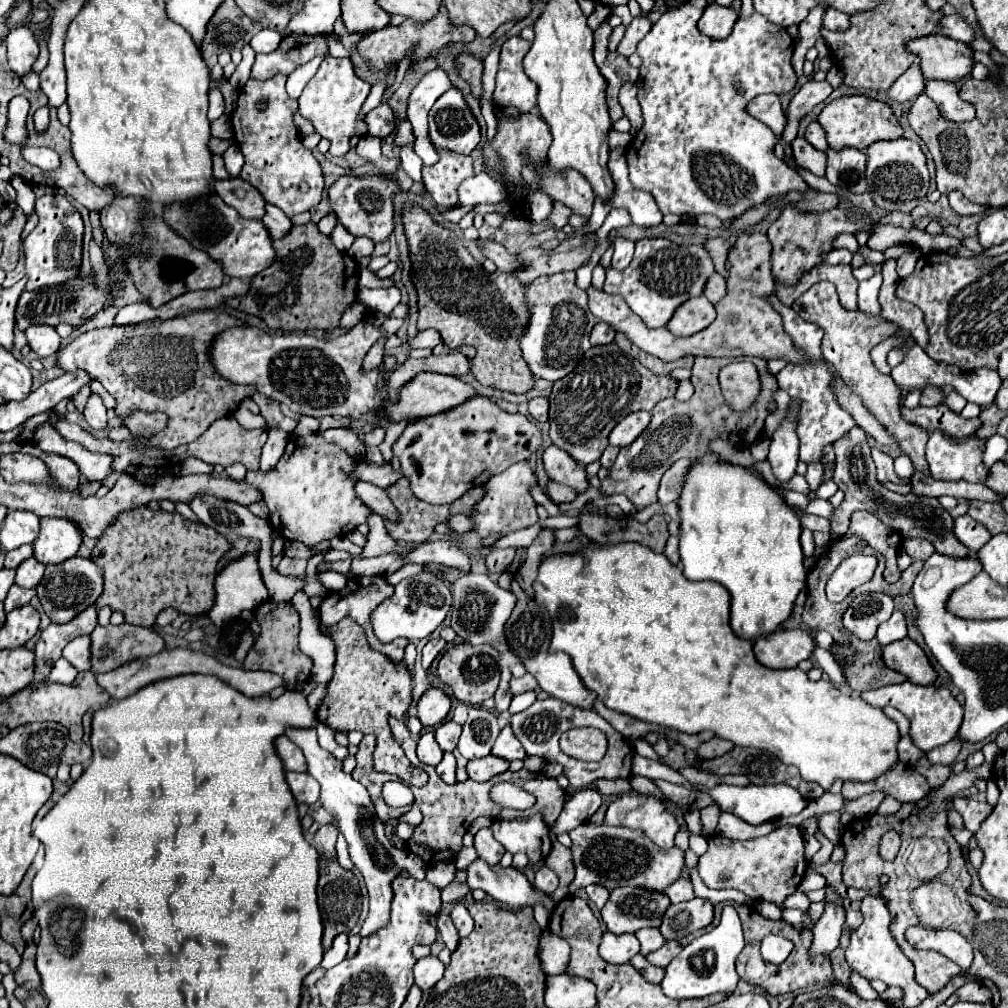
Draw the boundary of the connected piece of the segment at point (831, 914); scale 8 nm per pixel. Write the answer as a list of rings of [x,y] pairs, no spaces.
[[[826,905],[824,915],[816,921],[812,929],[812,947],[810,947],[810,957],[816,955],[830,955],[840,941],[840,931],[844,925],[844,909],[840,905]]]

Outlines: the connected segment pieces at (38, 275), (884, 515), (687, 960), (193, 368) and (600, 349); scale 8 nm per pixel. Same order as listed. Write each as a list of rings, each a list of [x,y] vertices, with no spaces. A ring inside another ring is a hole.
[[[44,195],[36,199],[36,215],[40,221],[34,227],[34,231],[24,239],[28,291],[66,283],[66,279],[62,279],[62,269],[80,267],[82,261],[84,225],[82,225],[82,215],[76,211],[76,207],[64,195]]]
[[[854,427],[842,439],[838,439],[834,443],[834,451],[836,451],[834,483],[846,493],[846,497],[840,503],[840,507],[836,509],[836,513],[832,515],[832,533],[840,535],[840,537],[846,533],[848,519],[850,519],[852,511],[870,511],[872,515],[882,519],[882,523],[886,523],[890,529],[900,531],[900,535],[904,535],[904,537],[928,539],[936,547],[936,551],[942,553],[942,555],[954,555],[954,557],[968,555],[968,549],[960,541],[956,541],[956,537],[952,533],[954,519],[938,503],[938,499],[920,497],[920,495],[912,495],[912,493],[908,493],[908,495],[894,493],[894,491],[886,489],[876,479],[876,465],[874,465],[874,461],[870,457],[870,445],[866,441],[866,433],[860,427]]]
[[[732,905],[724,907],[720,925],[714,927],[710,933],[694,939],[686,945],[666,967],[666,975],[662,979],[662,989],[668,997],[674,999],[692,999],[692,997],[706,997],[712,993],[732,993],[738,987],[738,973],[734,969],[734,961],[742,951],[742,927],[740,917]]]
[[[194,311],[184,317],[144,321],[134,327],[114,325],[94,329],[60,349],[58,365],[62,365],[66,371],[84,369],[98,379],[106,391],[114,395],[114,411],[120,417],[128,417],[134,411],[162,411],[170,417],[168,429],[153,435],[151,442],[146,445],[145,442],[138,442],[138,447],[164,447],[164,443],[178,447],[194,441],[208,429],[212,421],[228,415],[230,411],[234,413],[244,397],[252,397],[256,393],[254,387],[234,385],[218,377],[208,361],[208,345],[216,333],[234,325],[242,325],[242,321],[228,313]]]
[[[616,343],[598,345],[584,353],[572,375],[554,383],[550,399],[550,439],[554,445],[570,453],[578,463],[590,465],[600,459],[608,447],[608,433],[632,411],[652,411],[666,397],[674,397],[678,381],[670,375],[654,375],[630,355],[620,351]]]

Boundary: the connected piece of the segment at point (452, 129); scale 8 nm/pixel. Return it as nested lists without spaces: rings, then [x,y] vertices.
[[[460,89],[446,91],[428,113],[430,139],[440,149],[470,155],[480,143],[480,127]]]

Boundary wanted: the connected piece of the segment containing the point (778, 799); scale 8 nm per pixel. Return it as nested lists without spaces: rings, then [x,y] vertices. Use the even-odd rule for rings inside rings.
[[[780,783],[780,785],[746,785],[746,787],[736,787],[736,785],[716,785],[714,789],[708,791],[710,797],[720,805],[722,811],[728,811],[740,819],[744,819],[750,825],[760,825],[774,821],[778,817],[790,817],[800,813],[808,801],[790,785]]]

